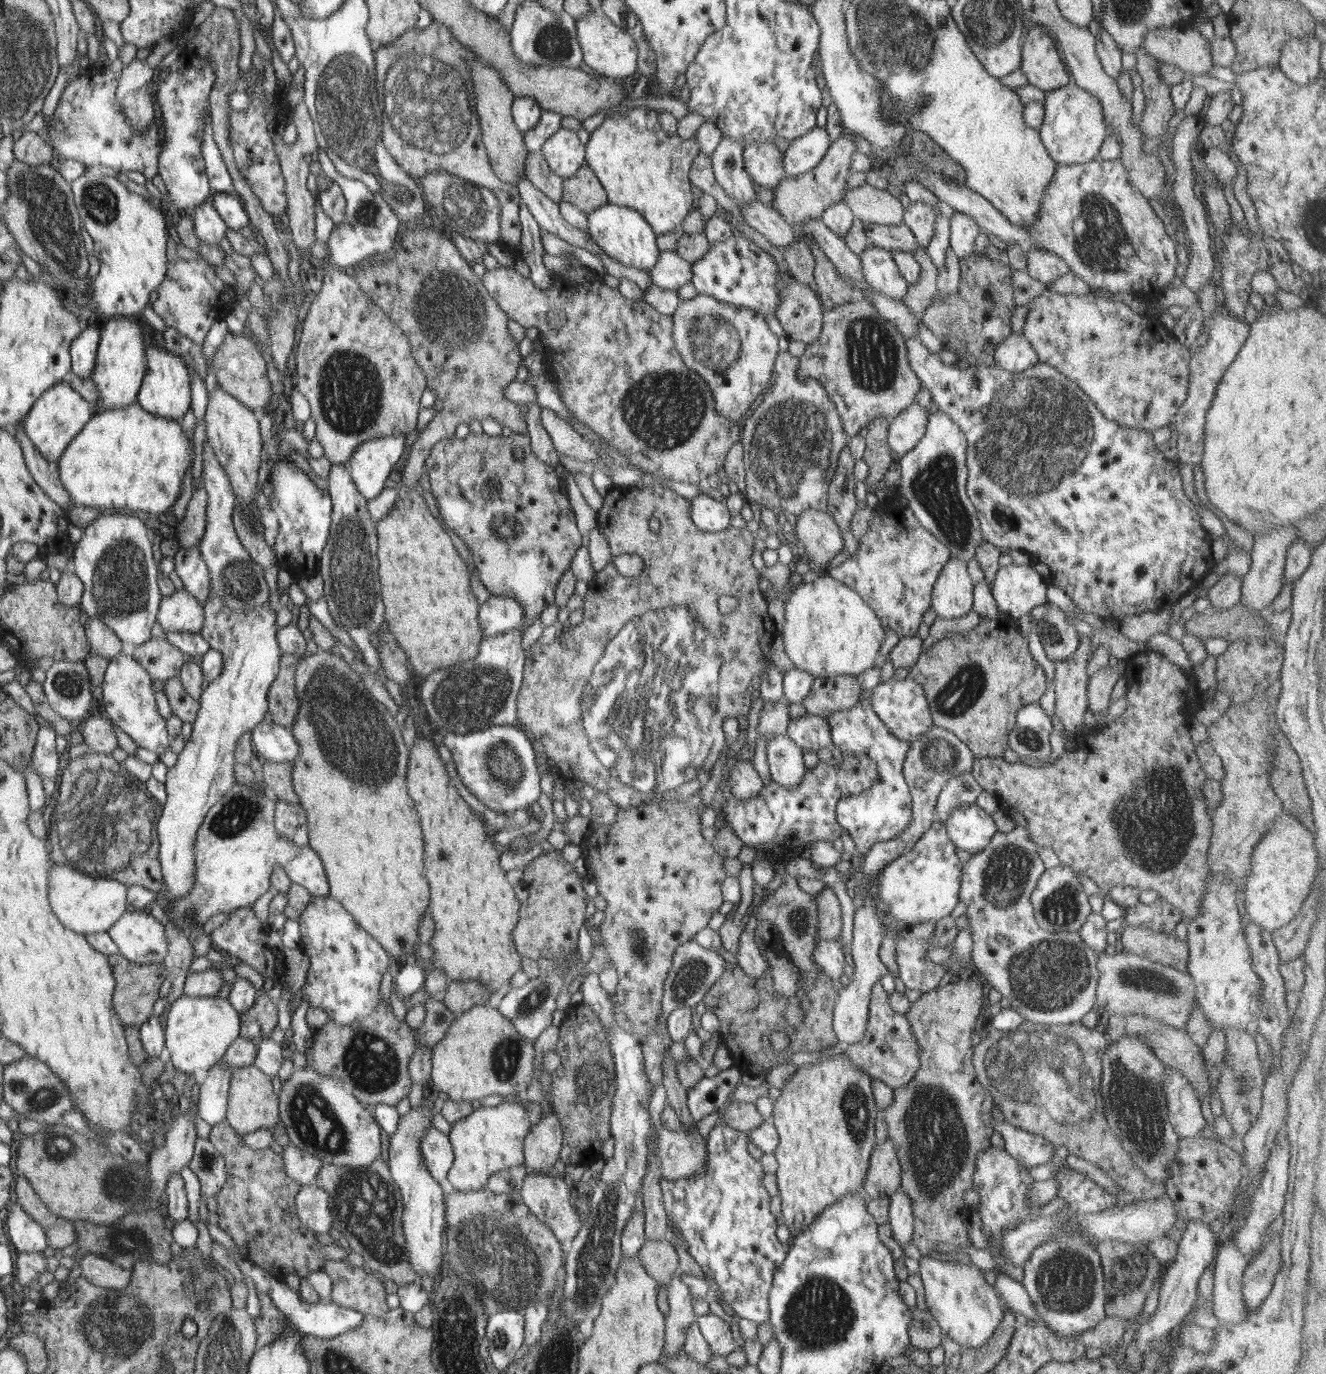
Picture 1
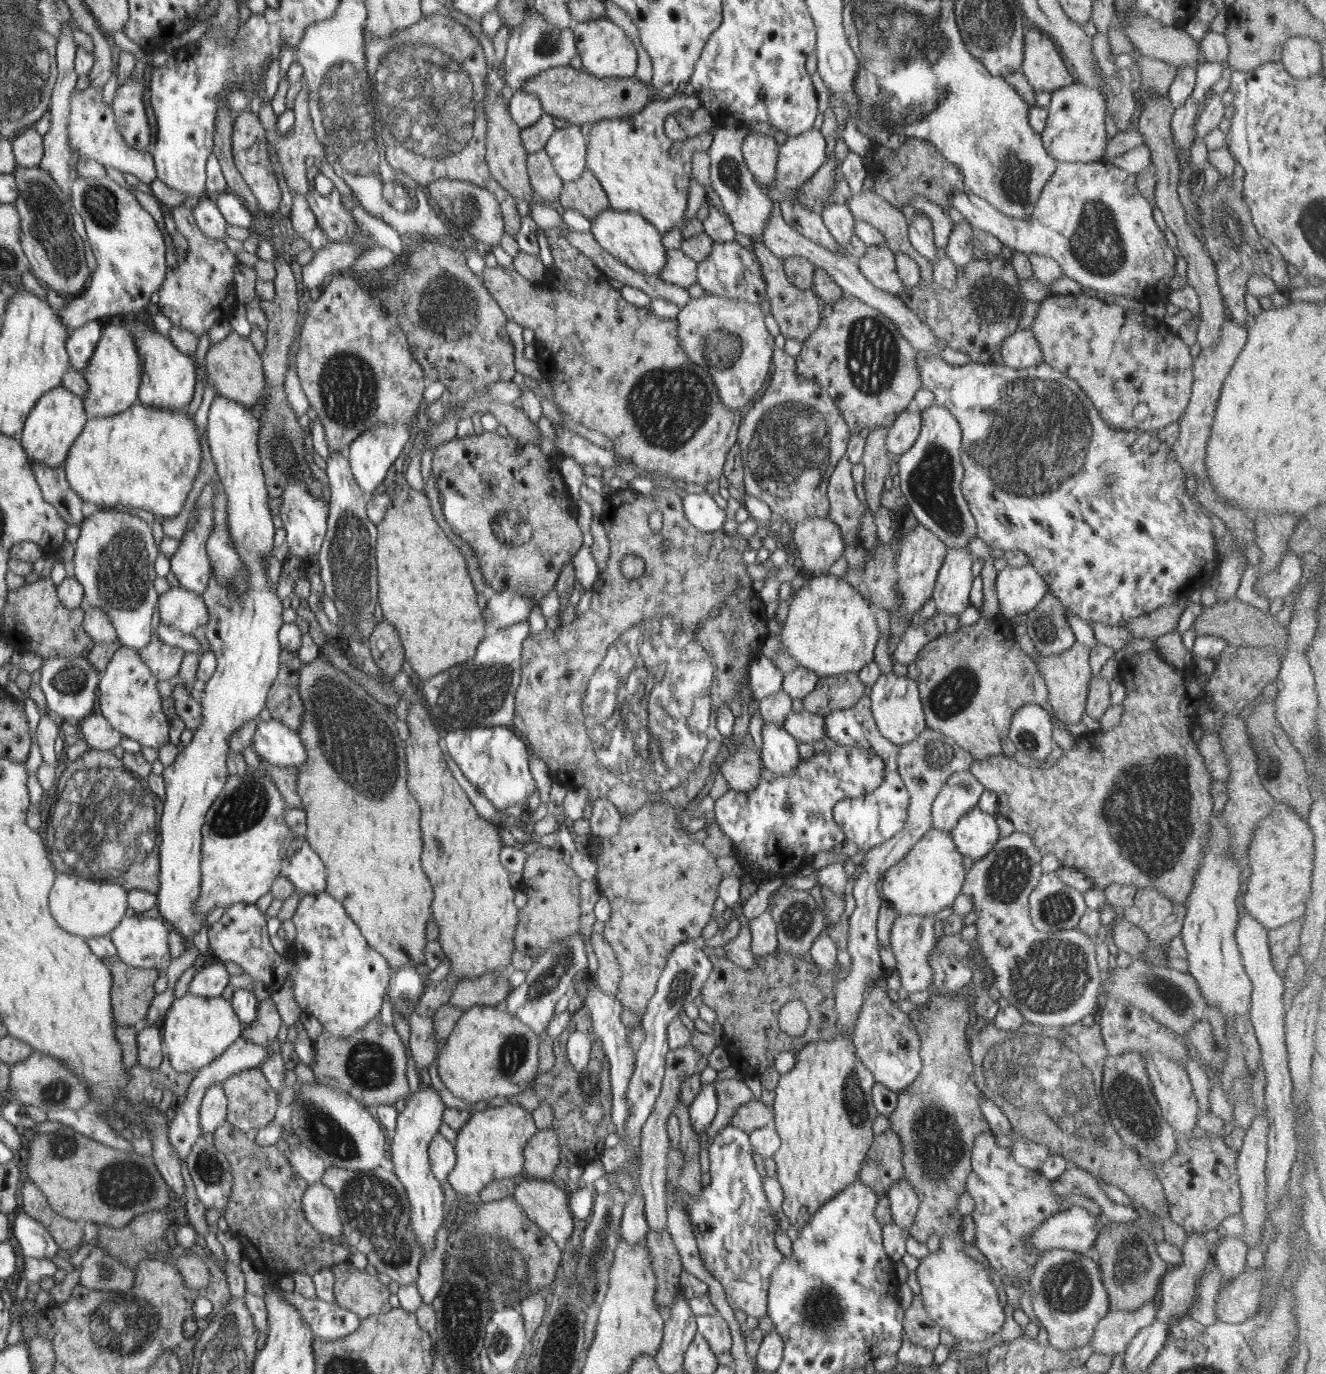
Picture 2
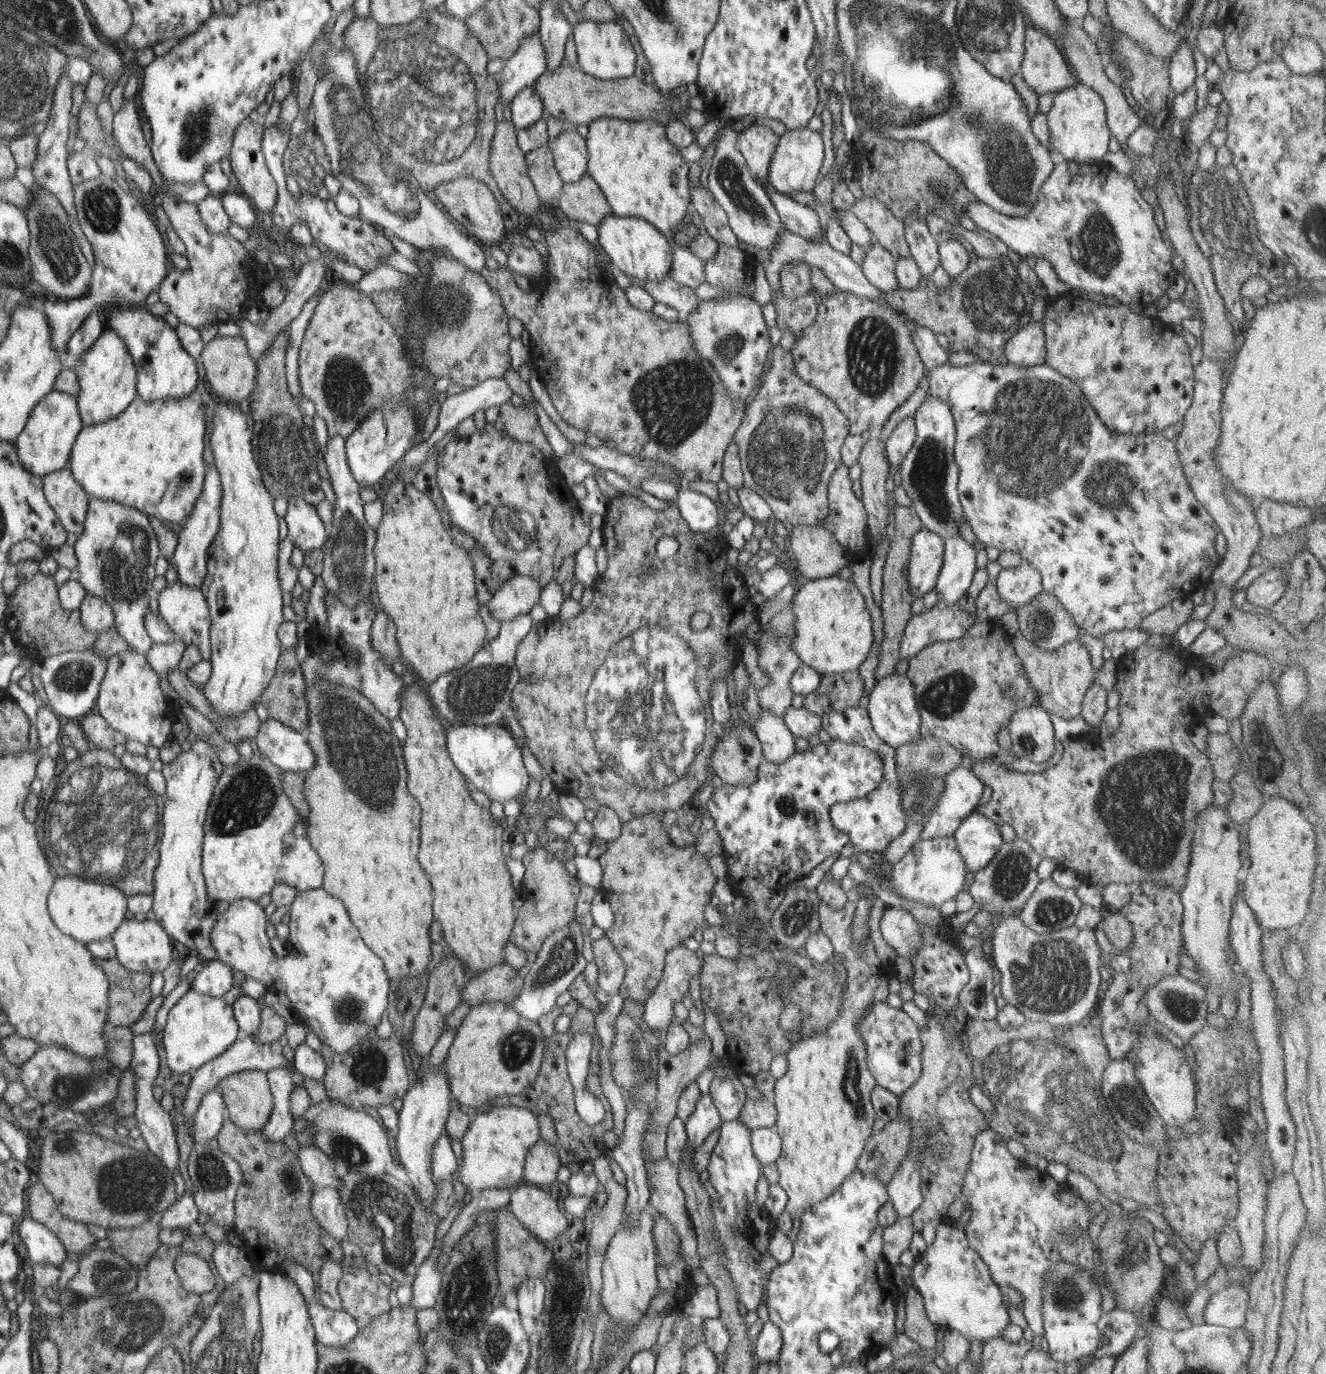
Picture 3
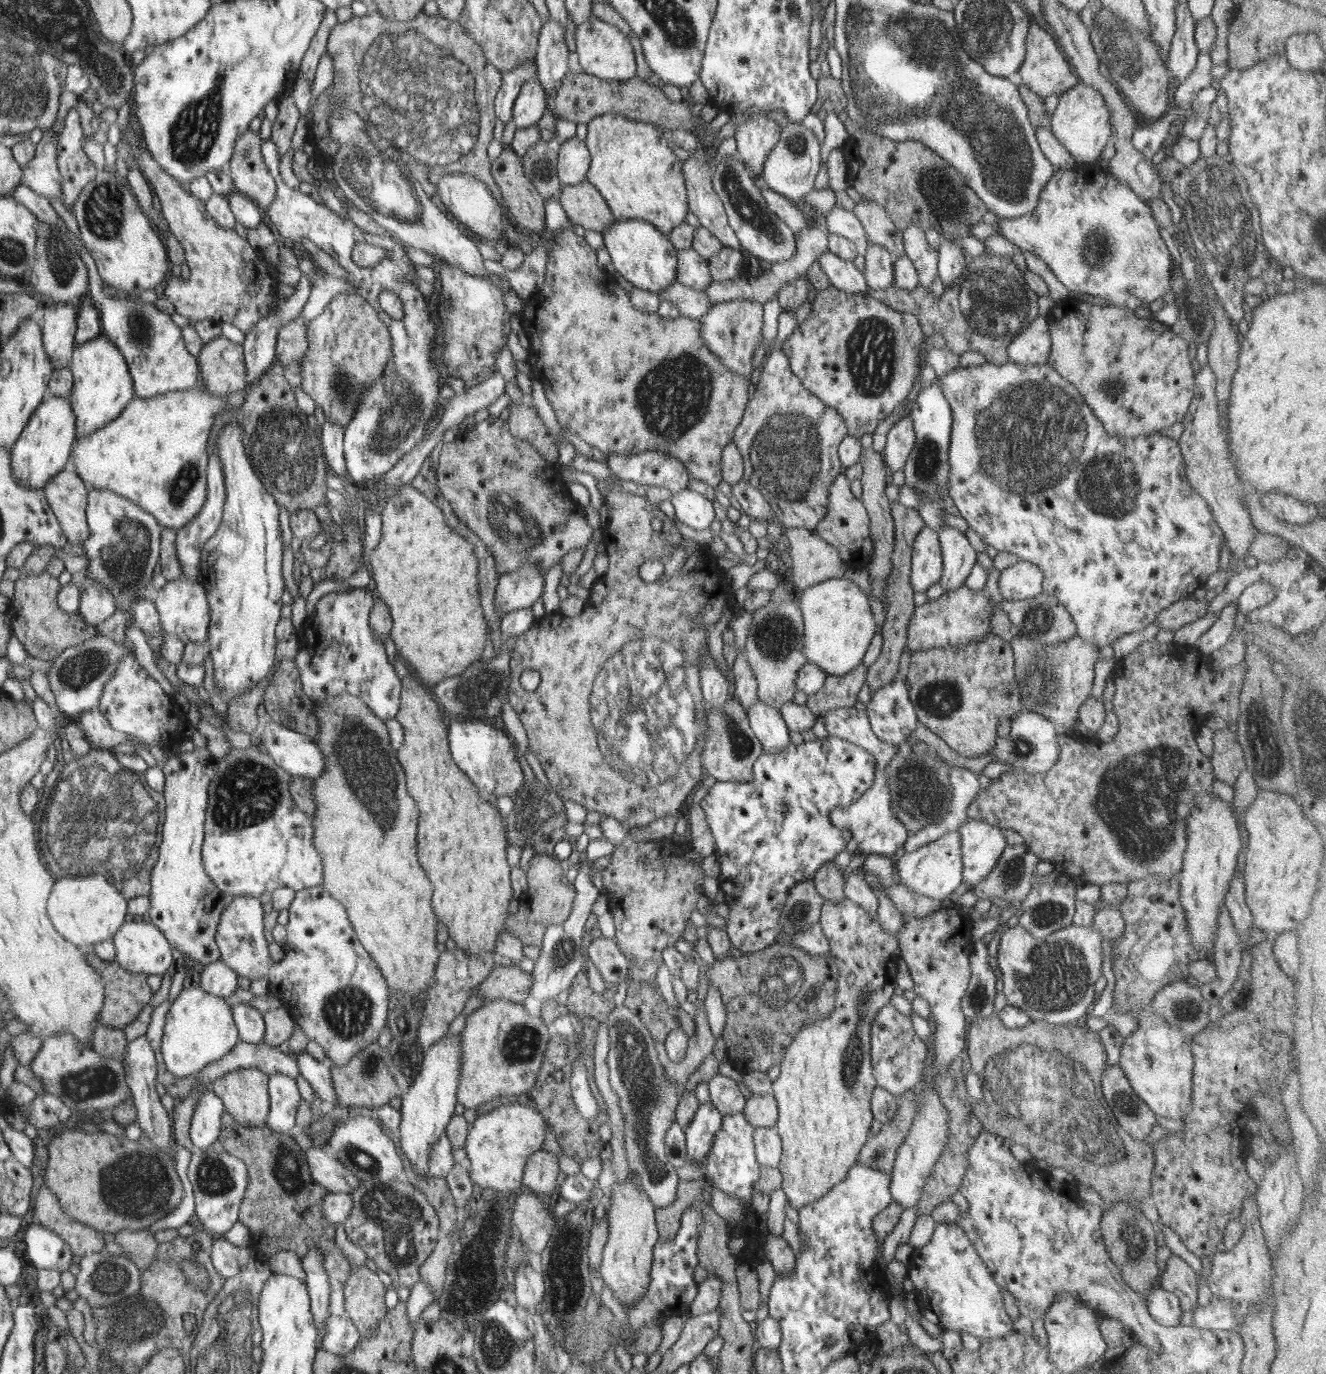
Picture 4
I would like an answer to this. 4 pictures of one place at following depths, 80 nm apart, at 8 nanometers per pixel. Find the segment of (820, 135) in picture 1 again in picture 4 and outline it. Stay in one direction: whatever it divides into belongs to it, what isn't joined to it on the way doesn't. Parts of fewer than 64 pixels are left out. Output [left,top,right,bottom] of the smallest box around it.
[758,123,821,203]

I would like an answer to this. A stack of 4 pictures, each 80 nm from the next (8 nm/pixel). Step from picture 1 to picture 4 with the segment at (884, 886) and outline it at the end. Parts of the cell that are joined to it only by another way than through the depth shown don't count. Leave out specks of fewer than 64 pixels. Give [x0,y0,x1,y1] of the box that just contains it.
[894,832,963,901]

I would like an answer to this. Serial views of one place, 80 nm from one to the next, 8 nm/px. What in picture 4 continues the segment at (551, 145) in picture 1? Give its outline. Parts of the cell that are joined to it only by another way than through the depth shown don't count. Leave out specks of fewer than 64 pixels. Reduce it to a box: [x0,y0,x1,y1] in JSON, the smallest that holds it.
[557,133,591,186]

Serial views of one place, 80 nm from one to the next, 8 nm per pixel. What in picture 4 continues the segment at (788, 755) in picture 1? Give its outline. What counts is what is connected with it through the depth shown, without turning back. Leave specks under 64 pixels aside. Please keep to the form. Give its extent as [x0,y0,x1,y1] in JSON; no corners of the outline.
[746,700,791,754]

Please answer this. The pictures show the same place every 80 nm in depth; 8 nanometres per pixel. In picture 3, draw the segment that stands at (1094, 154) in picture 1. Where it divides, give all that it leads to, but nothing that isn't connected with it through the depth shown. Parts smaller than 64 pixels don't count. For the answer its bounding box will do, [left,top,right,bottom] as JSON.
[1047,82,1112,163]

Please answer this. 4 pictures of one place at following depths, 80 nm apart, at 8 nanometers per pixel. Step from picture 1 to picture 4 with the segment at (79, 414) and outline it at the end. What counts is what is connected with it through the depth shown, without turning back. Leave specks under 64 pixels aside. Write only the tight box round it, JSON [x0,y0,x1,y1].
[11,396,75,489]

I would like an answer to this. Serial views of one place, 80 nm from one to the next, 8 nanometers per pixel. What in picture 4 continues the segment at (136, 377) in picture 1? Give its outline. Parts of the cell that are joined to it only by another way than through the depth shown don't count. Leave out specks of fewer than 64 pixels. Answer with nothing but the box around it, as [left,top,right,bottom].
[68,334,136,440]

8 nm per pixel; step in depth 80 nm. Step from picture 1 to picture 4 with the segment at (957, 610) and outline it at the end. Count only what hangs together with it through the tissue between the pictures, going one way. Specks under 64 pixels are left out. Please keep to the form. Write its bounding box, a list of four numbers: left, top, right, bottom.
[938,526,977,591]

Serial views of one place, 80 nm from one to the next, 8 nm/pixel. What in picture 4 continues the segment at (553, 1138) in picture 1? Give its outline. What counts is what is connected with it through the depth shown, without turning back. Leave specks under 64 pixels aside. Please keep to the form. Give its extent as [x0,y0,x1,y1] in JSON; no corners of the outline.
[522,1147,560,1199]

